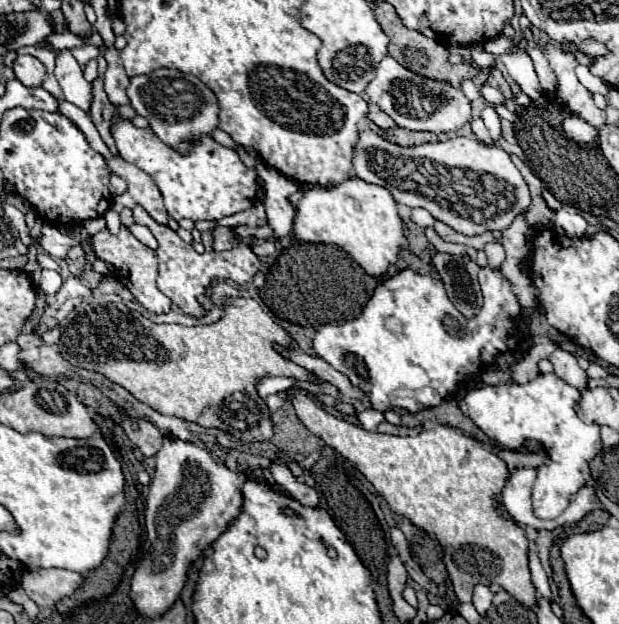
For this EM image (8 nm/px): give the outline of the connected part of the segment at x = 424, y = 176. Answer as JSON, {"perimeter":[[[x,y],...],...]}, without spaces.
{"perimeter":[[[365,129],[361,131],[357,153],[353,159],[355,175],[367,183],[375,183],[381,187],[387,187],[397,203],[403,203],[407,207],[423,207],[427,209],[437,221],[449,225],[461,235],[481,235],[485,231],[503,231],[511,225],[511,221],[529,209],[531,195],[527,189],[527,183],[519,169],[513,165],[511,157],[499,149],[489,147],[477,139],[469,137],[451,137],[437,143],[425,143],[419,147],[399,147],[377,133]]]}

